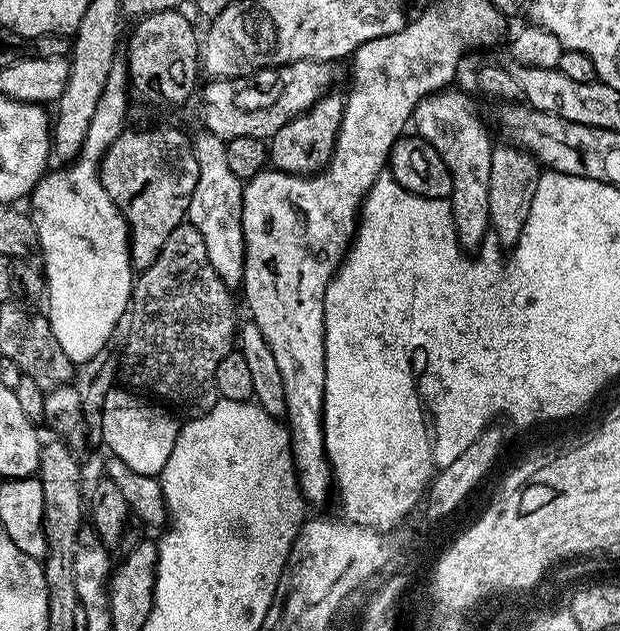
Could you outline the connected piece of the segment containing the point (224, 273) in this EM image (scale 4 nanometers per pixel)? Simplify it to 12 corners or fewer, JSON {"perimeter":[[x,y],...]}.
{"perimeter":[[191,142],[199,180],[187,220],[231,288],[245,277],[243,182],[227,142]]}

